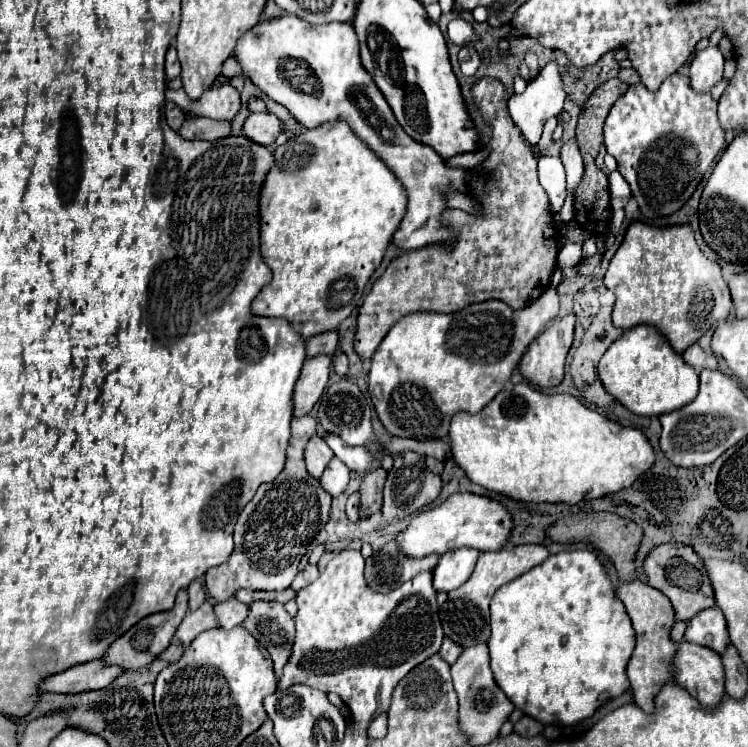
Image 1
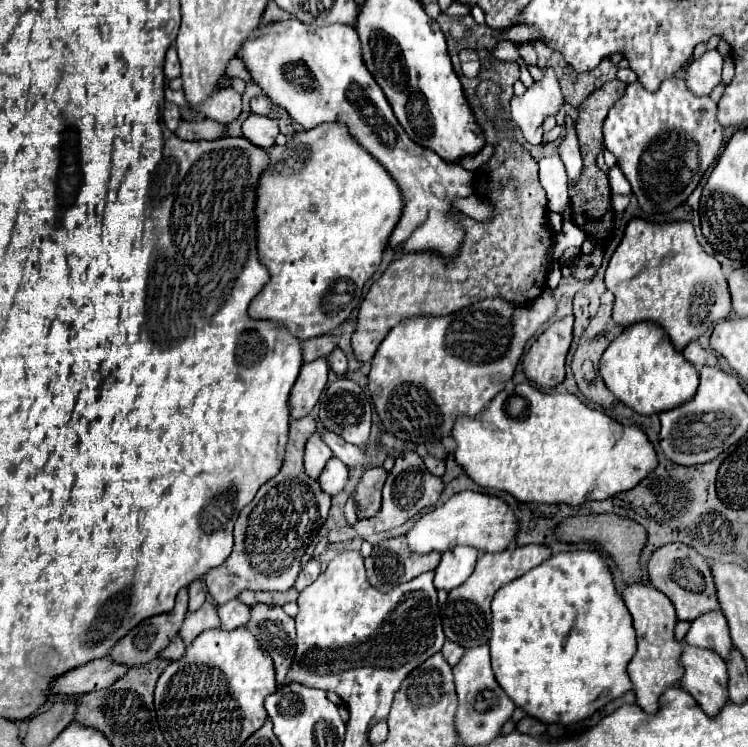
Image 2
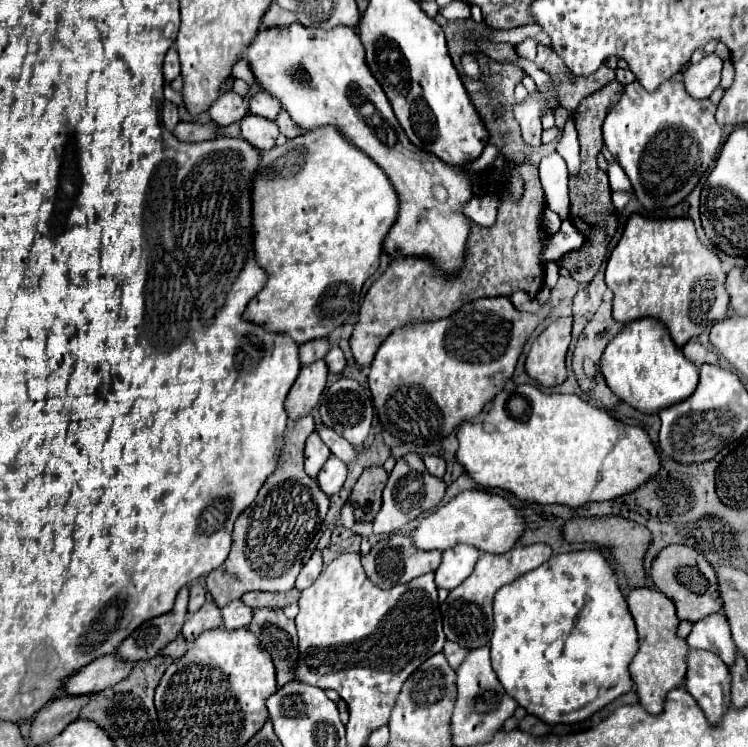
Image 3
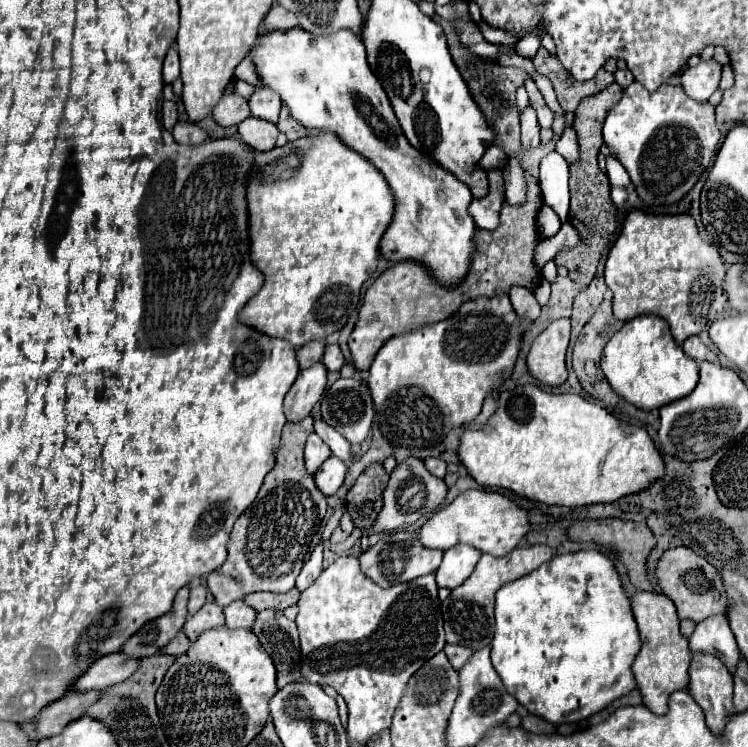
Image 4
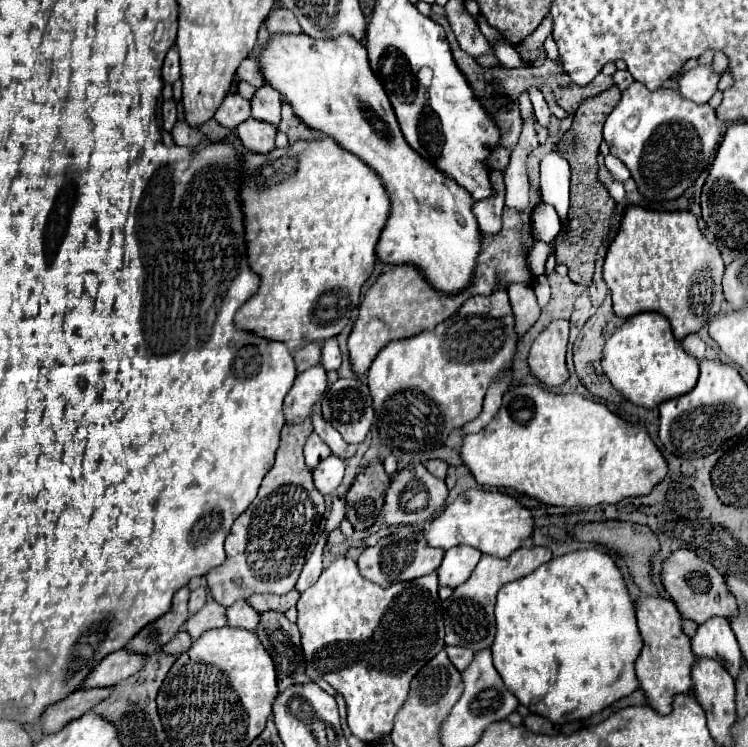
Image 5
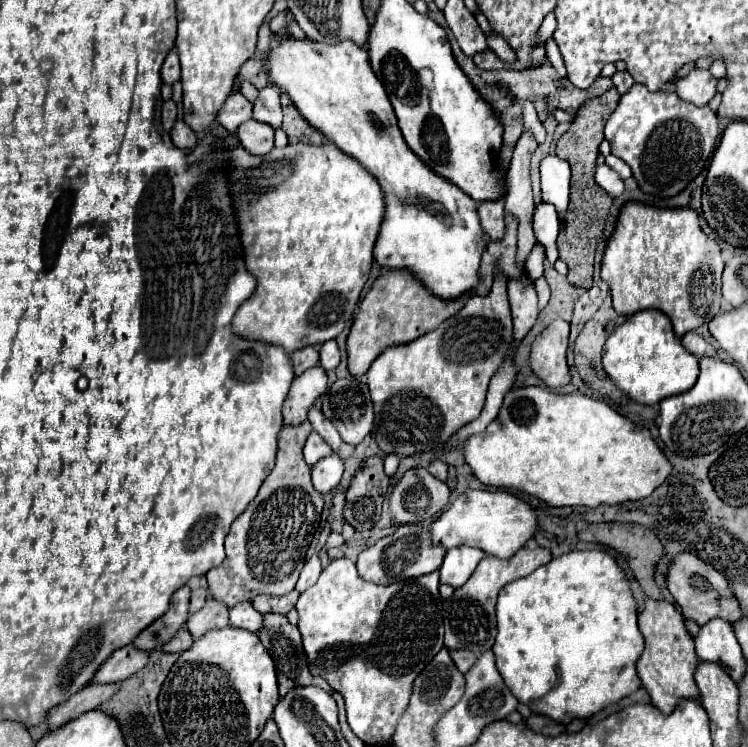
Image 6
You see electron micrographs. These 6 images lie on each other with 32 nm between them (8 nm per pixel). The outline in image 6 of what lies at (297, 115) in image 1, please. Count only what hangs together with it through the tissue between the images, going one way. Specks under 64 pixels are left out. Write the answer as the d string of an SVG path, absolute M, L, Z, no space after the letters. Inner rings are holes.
M288 38L272 46L272 52L264 60L264 64L268 68L268 76L272 84L288 92L288 96L292 98L296 108L302 112L302 116L316 130L320 130L330 142L334 142L344 154L358 160L360 166L364 166L380 182L380 188L384 192L384 202L386 202L386 214L384 214L384 224L380 226L378 240L374 246L374 262L390 270L410 272L412 276L416 276L416 280L420 280L420 284L426 286L428 292L432 292L434 296L442 300L456 300L462 294L472 292L480 284L480 256L484 254L484 248L490 242L484 230L480 228L476 202L458 186L434 174L406 146L402 132L398 128L398 122L396 122L394 108L388 100L384 86L380 84L380 80L376 78L376 74L372 72L368 64L366 50L348 40L342 44L322 44L314 40ZM408 196L422 196L432 202L440 202L446 210L446 216L434 216L416 204L408 204Z

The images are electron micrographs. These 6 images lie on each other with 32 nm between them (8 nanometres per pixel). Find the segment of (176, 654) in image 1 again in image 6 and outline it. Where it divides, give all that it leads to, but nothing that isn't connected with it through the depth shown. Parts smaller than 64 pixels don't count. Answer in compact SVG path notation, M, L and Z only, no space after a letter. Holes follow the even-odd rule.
M180 628L180 632L176 632L176 636L162 646L162 650L168 652L168 654L172 654L172 652L184 652L184 650L188 650L192 646L192 642L194 642L192 634L186 628Z

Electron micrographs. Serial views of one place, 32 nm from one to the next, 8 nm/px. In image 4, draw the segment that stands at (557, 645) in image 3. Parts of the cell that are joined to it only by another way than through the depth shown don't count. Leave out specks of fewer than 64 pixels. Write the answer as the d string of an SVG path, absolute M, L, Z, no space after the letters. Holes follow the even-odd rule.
M580 550L580 552L554 556L550 562L542 564L540 568L526 574L524 578L518 578L516 582L508 582L506 586L502 586L496 594L496 610L494 612L496 612L496 632L494 632L494 640L492 640L492 664L494 664L496 672L500 674L506 690L530 714L542 716L544 720L548 720L552 724L578 722L578 720L584 720L584 718L600 712L610 702L614 702L616 698L620 698L624 694L630 694L636 688L636 680L634 680L634 674L632 674L632 662L634 662L636 654L640 652L642 642L640 642L640 636L638 636L638 628L636 628L636 620L634 620L634 614L632 614L630 598L622 588L618 570L614 568L612 560L606 554L602 554L598 550Z

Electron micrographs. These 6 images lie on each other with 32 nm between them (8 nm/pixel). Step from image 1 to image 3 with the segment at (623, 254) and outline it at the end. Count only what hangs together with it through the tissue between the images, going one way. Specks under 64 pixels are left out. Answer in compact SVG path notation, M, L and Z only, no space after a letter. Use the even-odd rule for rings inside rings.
M632 214L606 264L606 286L614 292L614 320L622 324L646 316L664 320L678 346L698 336L704 324L714 324L726 316L730 298L724 280L726 274L722 272L716 248L708 248L700 242L690 218L646 218L642 214Z

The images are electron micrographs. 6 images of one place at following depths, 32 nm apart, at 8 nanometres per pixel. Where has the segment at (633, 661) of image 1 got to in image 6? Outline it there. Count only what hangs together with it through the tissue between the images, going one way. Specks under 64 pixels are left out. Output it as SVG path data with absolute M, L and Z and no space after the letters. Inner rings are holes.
M646 600L646 608L638 616L638 624L646 640L644 654L638 660L638 676L642 680L642 686L648 690L652 704L660 710L674 710L682 698L698 700L700 690L694 682L698 656L680 610L666 600Z

